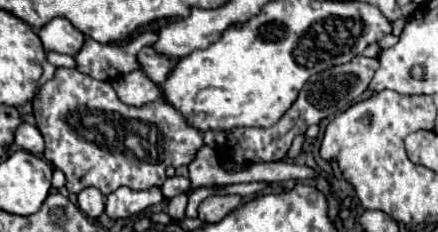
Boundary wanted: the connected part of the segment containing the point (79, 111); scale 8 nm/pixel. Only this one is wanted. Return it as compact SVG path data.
M57 68L55 78L49 80L33 100L33 114L37 128L45 138L45 160L65 174L65 186L75 194L87 186L99 188L105 196L121 186L131 190L151 190L153 186L161 186L165 182L167 166L179 168L191 164L197 152L205 146L199 130L195 130L171 104L149 102L139 108L127 106L117 98L109 82L87 78L87 74L81 74L75 68Z

